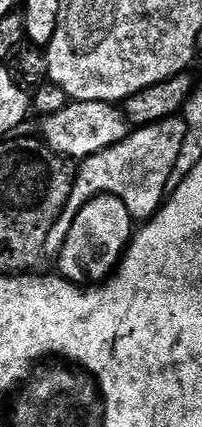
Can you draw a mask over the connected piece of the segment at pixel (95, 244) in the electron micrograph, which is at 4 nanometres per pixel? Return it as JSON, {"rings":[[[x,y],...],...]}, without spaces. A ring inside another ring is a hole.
{"rings":[[[109,193],[90,199],[90,203],[86,203],[78,215],[74,215],[74,223],[70,223],[70,235],[66,235],[62,251],[54,259],[54,265],[60,268],[57,269],[59,276],[71,285],[81,287],[91,287],[107,281],[128,250],[133,232],[134,219],[122,199]]]}

